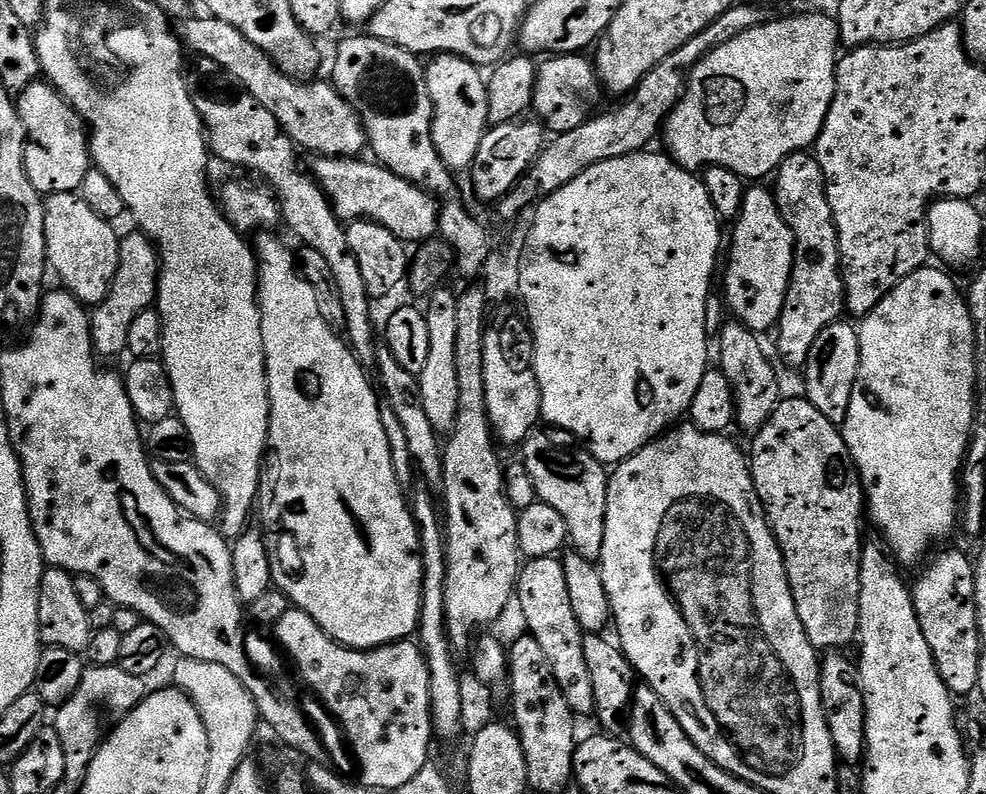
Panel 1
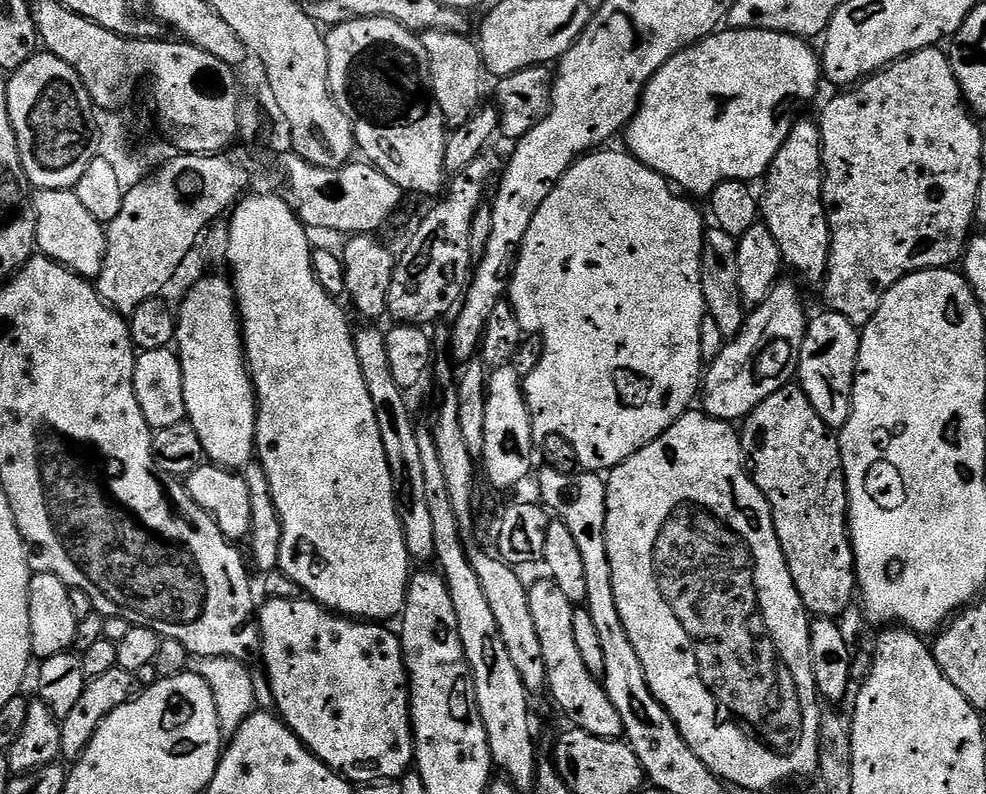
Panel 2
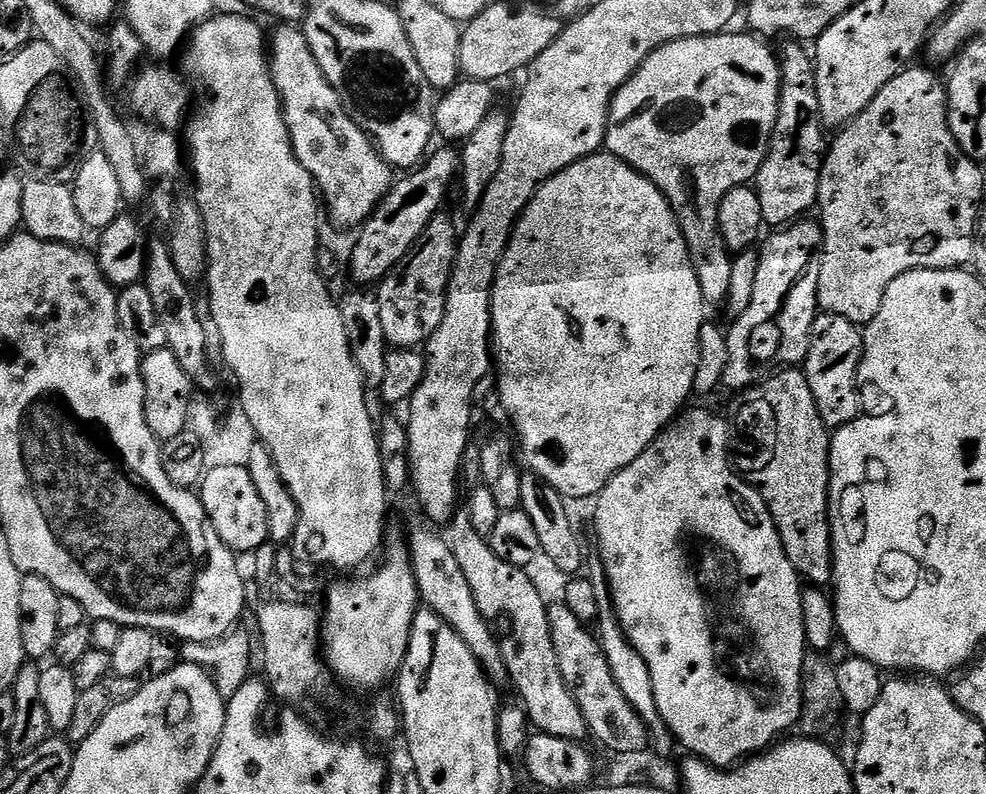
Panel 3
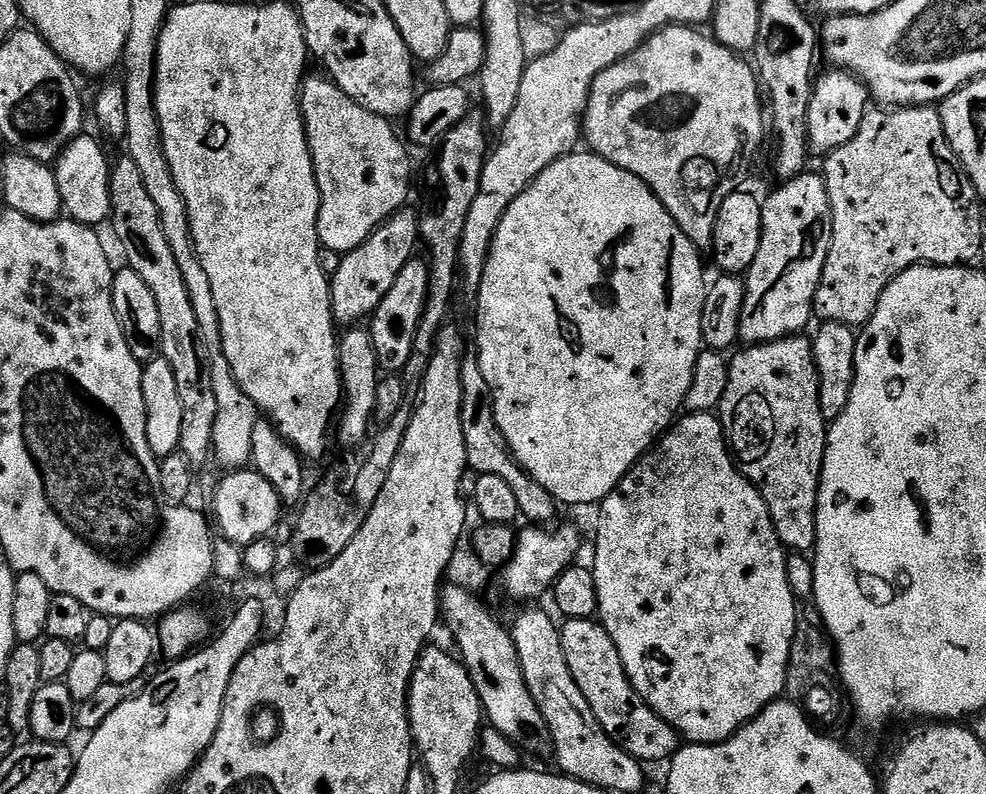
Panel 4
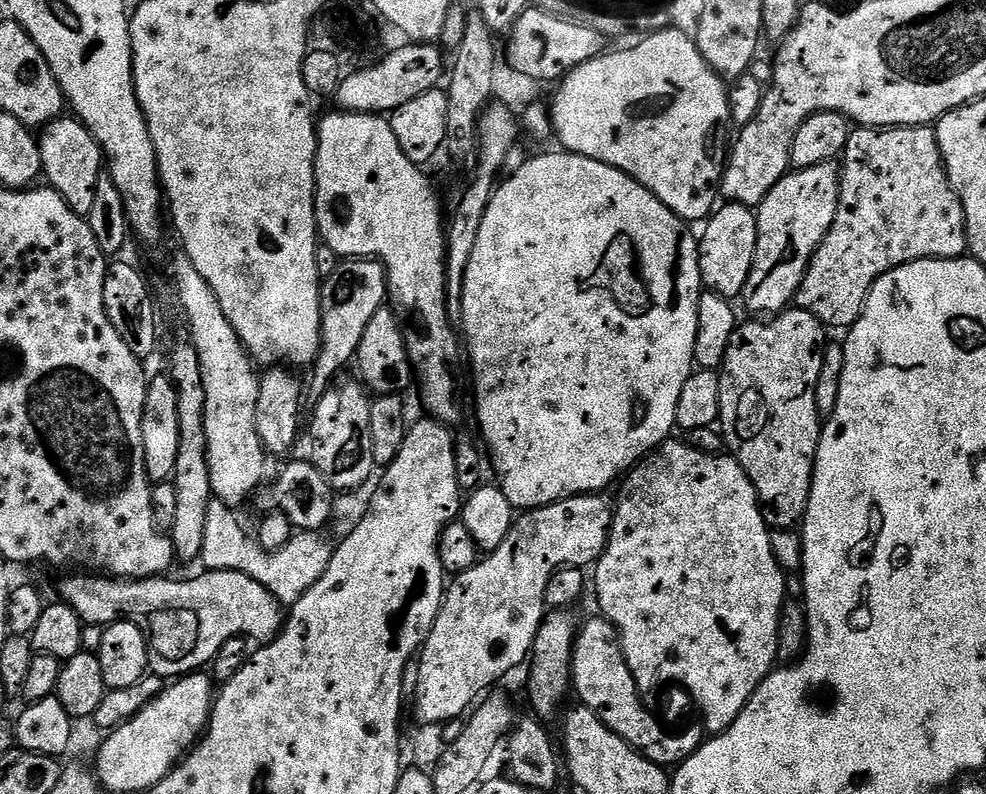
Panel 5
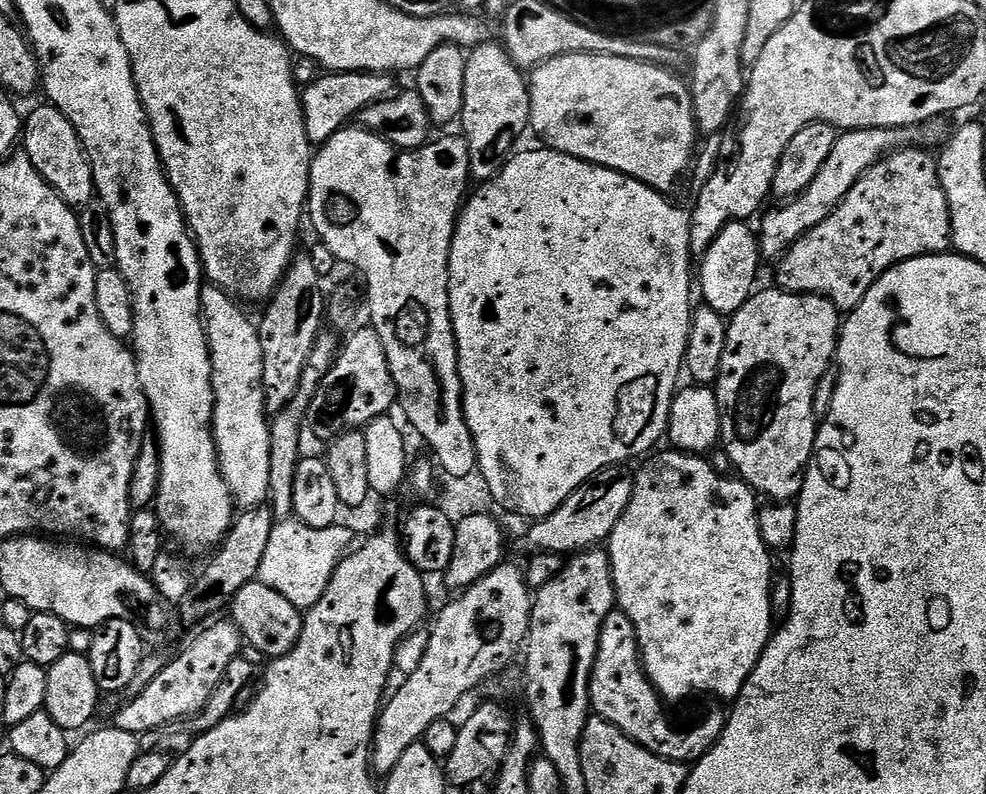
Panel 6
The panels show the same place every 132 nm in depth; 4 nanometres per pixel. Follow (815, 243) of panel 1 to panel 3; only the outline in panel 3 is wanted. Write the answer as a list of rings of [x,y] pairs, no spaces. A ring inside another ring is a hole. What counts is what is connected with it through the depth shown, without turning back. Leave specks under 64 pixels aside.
[[[788,42],[784,49],[779,49],[780,62],[780,105],[778,106],[778,122],[774,126],[774,134],[770,138],[770,146],[762,166],[758,170],[754,187],[758,194],[758,202],[762,202],[762,218],[765,225],[779,230],[787,225],[797,223],[809,215],[808,211],[817,207],[820,198],[820,175],[826,155],[826,125],[818,106],[818,86],[816,85],[816,65],[813,57],[803,52],[801,45]]]

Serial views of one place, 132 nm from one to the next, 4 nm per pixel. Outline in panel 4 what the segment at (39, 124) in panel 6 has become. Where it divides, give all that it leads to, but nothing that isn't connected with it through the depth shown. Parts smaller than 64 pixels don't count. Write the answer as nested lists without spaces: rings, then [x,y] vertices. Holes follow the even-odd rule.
[[[81,134],[62,150],[54,162],[58,194],[62,194],[62,206],[67,219],[89,226],[107,225],[112,214],[110,202],[110,159],[104,153],[105,145],[99,139]]]

